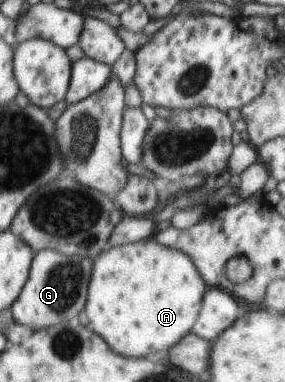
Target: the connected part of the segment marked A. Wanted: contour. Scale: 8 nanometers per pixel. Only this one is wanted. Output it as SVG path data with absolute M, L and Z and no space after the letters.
M151 237L129 244L108 247L107 251L95 255L92 263L93 269L91 270L90 289L87 290L87 311L83 311L82 321L87 328L95 332L95 335L102 336L109 347L115 352L118 352L119 355L127 356L128 358L162 356L171 346L181 341L189 329L193 329L191 325L194 325L193 321L197 321L195 319L195 317L198 317L197 311L201 311L199 309L199 305L202 305L201 297L205 297L203 295L203 293L205 293L205 283L203 283L203 279L199 277L199 273L195 271L195 267L193 267L193 263L189 261L186 252L165 247Z

